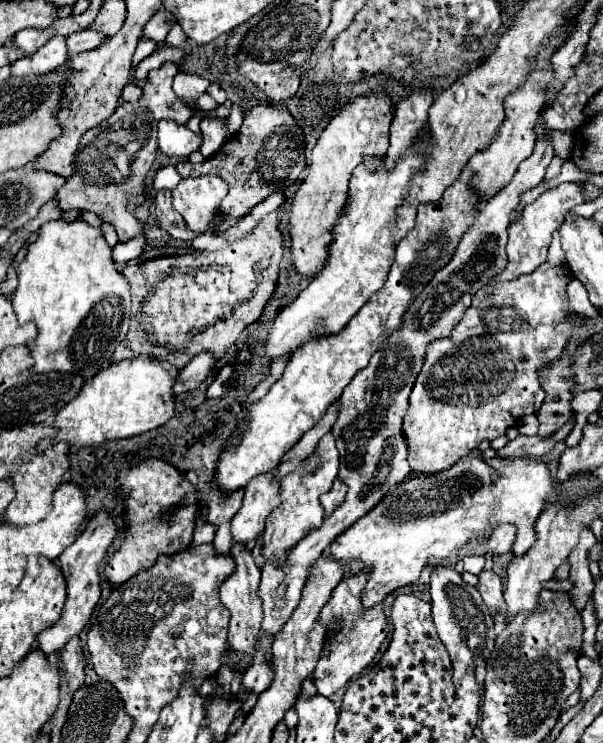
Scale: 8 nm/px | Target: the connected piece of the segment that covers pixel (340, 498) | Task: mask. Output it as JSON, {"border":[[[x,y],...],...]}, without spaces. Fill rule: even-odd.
{"border":[[[336,479],[334,487],[326,495],[322,495],[322,499],[320,499],[320,503],[322,503],[324,511],[326,511],[324,517],[332,515],[338,509],[338,505],[344,503],[344,495],[346,495],[346,485],[340,479]]]}

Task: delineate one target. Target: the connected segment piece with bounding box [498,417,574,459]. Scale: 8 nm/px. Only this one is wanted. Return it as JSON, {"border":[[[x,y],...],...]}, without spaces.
{"border":[[[574,417],[558,433],[554,433],[552,437],[540,439],[540,437],[520,435],[514,441],[510,441],[504,449],[500,449],[498,457],[502,457],[502,459],[504,457],[542,457],[544,453],[548,453],[556,445],[556,441],[566,439],[566,435],[572,431],[572,427],[574,427]]]}

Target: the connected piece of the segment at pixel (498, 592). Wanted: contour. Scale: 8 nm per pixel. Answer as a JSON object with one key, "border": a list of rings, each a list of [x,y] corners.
{"border":[[[482,571],[478,575],[478,591],[496,623],[502,623],[506,617],[506,603],[502,597],[502,581],[494,571]]]}

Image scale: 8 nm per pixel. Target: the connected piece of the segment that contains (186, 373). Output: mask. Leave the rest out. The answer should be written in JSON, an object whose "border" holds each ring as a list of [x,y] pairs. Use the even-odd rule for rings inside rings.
{"border":[[[200,353],[200,355],[196,355],[196,357],[178,373],[176,383],[172,385],[172,393],[174,393],[174,395],[180,395],[180,393],[186,393],[186,391],[196,389],[196,387],[208,377],[208,373],[212,371],[214,363],[216,363],[216,361],[212,359],[210,353]]]}

